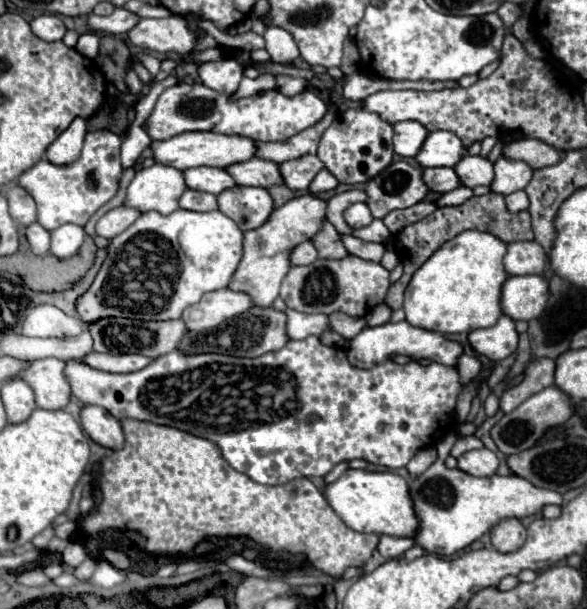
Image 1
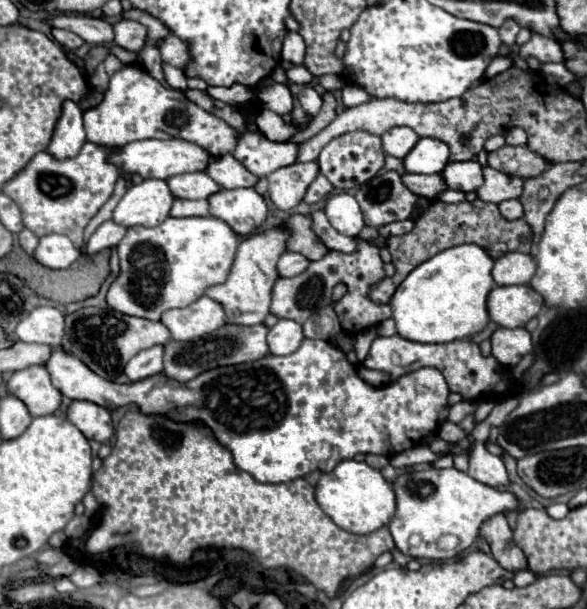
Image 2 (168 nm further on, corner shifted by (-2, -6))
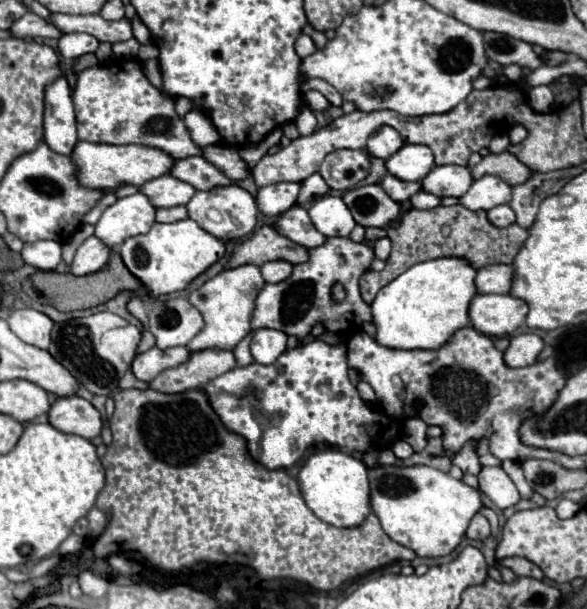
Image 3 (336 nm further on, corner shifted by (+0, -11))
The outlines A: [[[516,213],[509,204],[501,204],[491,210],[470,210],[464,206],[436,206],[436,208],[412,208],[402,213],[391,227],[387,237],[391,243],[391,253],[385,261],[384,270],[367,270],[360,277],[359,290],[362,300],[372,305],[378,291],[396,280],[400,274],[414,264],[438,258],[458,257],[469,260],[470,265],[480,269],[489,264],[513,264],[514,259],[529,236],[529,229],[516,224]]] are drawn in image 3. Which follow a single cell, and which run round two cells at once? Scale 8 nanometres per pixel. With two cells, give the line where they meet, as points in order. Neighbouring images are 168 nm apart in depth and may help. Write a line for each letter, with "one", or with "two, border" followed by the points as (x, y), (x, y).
A: two, border (487, 211), (486, 217), (498, 227), (515, 223)

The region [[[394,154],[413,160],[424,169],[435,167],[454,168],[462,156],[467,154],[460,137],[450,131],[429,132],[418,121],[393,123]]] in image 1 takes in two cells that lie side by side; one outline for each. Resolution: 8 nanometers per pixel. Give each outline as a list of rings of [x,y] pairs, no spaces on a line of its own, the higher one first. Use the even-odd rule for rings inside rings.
[[[411,120],[393,123],[393,126],[394,154],[398,154],[404,159],[413,160],[420,153],[422,145],[424,145],[424,141],[428,137],[428,129],[419,124],[418,121]]]
[[[450,131],[429,132],[420,153],[413,159],[414,163],[419,164],[424,169],[435,167],[454,168],[462,156],[467,154],[460,137]]]

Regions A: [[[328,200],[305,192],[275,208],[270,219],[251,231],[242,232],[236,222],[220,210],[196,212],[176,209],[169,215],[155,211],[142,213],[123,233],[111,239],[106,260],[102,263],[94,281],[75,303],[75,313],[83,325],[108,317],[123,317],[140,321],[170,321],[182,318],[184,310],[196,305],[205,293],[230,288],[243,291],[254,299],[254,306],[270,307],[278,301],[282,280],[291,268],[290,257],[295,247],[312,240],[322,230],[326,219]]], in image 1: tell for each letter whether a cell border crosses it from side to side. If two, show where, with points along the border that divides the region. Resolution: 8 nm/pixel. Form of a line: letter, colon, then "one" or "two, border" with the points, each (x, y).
A: two, border (243, 232), (242, 256), (229, 281), (229, 287)

